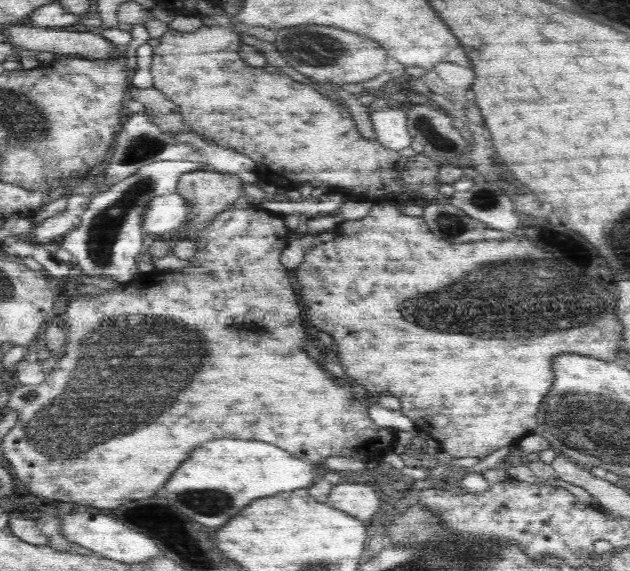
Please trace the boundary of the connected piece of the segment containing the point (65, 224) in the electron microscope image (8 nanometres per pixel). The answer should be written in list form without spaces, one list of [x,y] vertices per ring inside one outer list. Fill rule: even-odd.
[[[83,194],[68,195],[68,205],[60,213],[46,218],[35,226],[32,241],[35,244],[49,244],[57,238],[66,234],[68,230],[80,223],[80,216],[88,208],[90,199]]]

